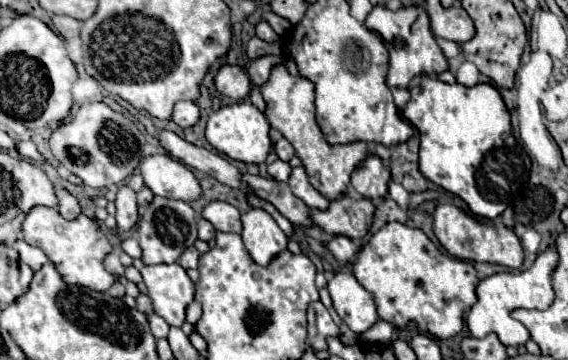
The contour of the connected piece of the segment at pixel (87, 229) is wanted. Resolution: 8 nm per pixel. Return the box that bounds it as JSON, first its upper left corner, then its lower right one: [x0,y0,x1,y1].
[23,206,115,292]

